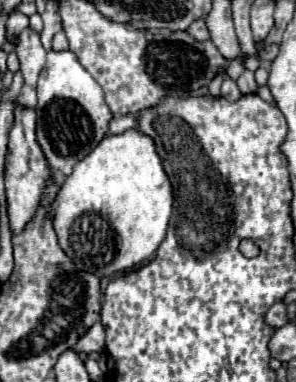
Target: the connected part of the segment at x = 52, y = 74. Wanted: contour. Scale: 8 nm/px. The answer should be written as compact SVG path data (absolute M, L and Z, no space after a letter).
M50 52L48 62L38 80L38 106L36 106L36 140L54 172L68 176L72 166L90 154L98 142L108 134L112 112L104 102L100 84L80 66L78 58L70 52Z

